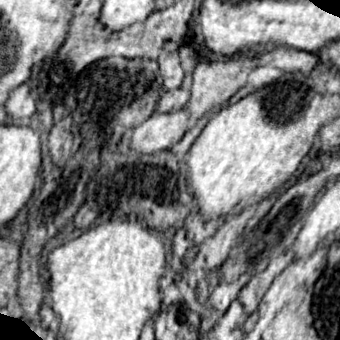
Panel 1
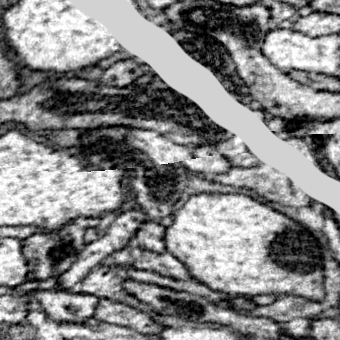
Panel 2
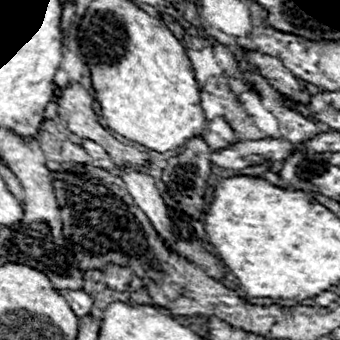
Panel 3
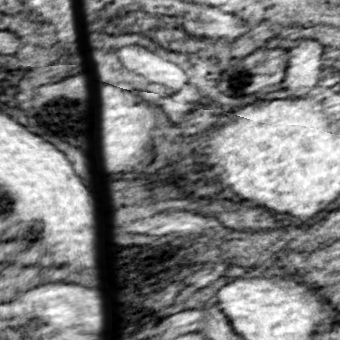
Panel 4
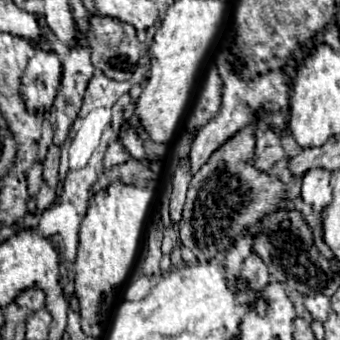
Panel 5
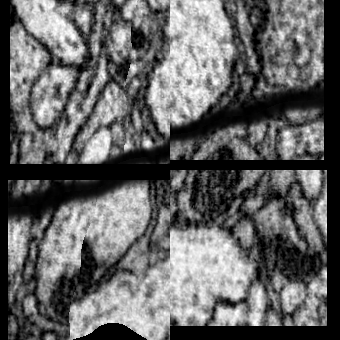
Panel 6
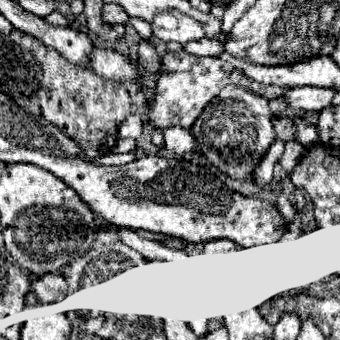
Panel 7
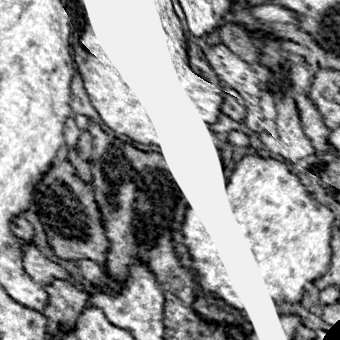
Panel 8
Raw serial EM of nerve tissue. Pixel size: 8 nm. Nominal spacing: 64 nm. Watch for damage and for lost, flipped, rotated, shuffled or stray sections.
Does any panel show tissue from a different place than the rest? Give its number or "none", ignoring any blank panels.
7

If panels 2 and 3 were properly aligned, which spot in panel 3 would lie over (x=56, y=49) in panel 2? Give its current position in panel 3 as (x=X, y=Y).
(x=169, y=339)

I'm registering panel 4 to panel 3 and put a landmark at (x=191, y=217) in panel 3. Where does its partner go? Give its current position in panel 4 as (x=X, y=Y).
(x=215, y=192)

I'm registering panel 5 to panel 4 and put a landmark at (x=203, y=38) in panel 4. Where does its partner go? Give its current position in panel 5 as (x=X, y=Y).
(x=63, y=81)

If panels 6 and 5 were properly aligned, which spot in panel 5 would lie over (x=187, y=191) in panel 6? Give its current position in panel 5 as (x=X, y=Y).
(x=187, y=228)

